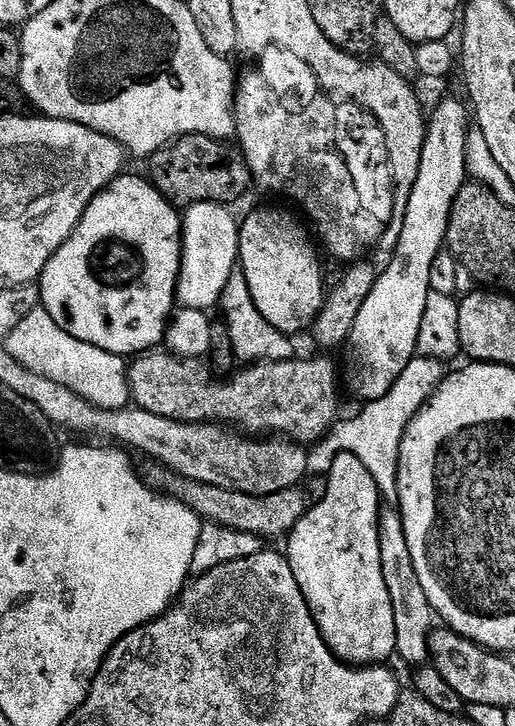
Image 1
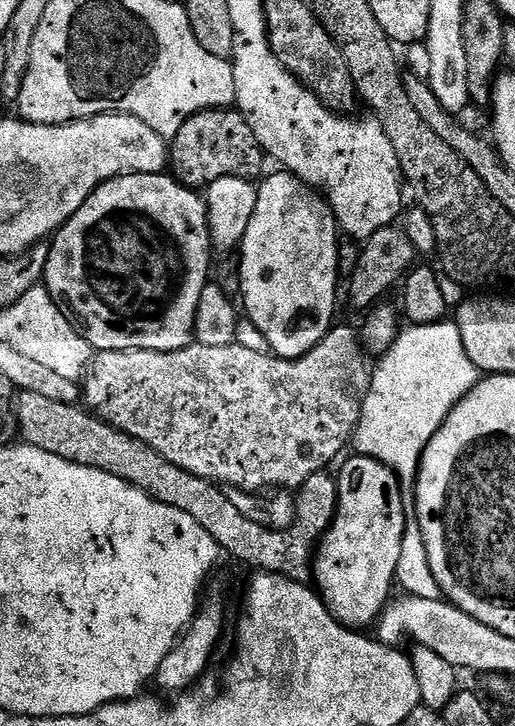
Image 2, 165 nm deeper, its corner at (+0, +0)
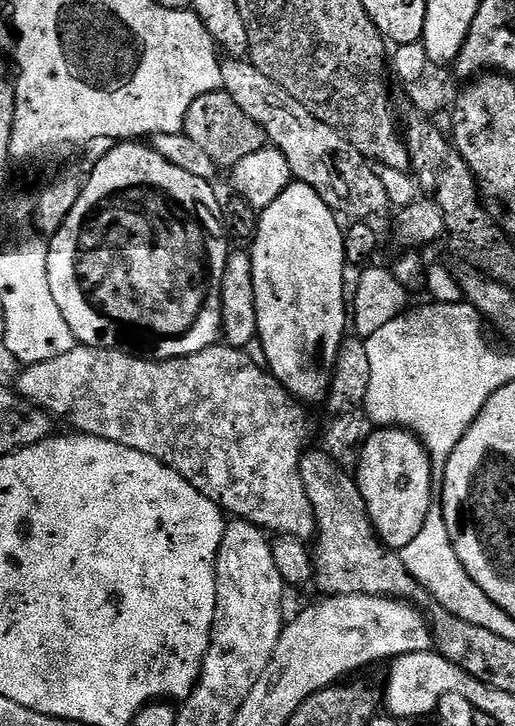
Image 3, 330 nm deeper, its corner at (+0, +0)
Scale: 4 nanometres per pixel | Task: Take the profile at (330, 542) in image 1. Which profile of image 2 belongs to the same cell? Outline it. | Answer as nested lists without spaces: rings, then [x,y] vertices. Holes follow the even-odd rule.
[[[359,454],[353,457],[338,471],[336,517],[316,549],[314,584],[339,624],[362,630],[371,627],[390,603],[398,557],[402,555],[406,514],[404,495],[395,474],[374,458]]]

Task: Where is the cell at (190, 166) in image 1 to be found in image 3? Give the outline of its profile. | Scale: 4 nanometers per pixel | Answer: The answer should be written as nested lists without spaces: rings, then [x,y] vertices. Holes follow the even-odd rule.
[[[223,90],[194,98],[194,106],[186,110],[183,133],[194,138],[194,146],[199,146],[220,170],[235,168],[238,162],[242,162],[242,158],[247,158],[266,146],[264,128],[258,126],[254,118],[247,116],[238,107],[238,102],[234,102],[231,94]]]

